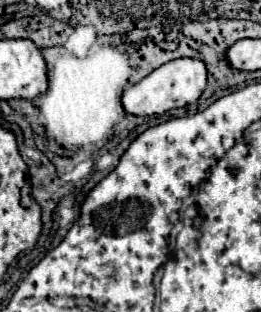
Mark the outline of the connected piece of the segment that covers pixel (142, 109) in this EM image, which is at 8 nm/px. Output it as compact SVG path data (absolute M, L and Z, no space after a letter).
M186 57L186 59L168 61L162 67L154 69L150 75L146 75L142 81L128 87L122 95L122 105L132 115L162 115L170 109L196 103L202 91L206 89L206 77L208 77L208 71L204 67L204 61L200 59Z

